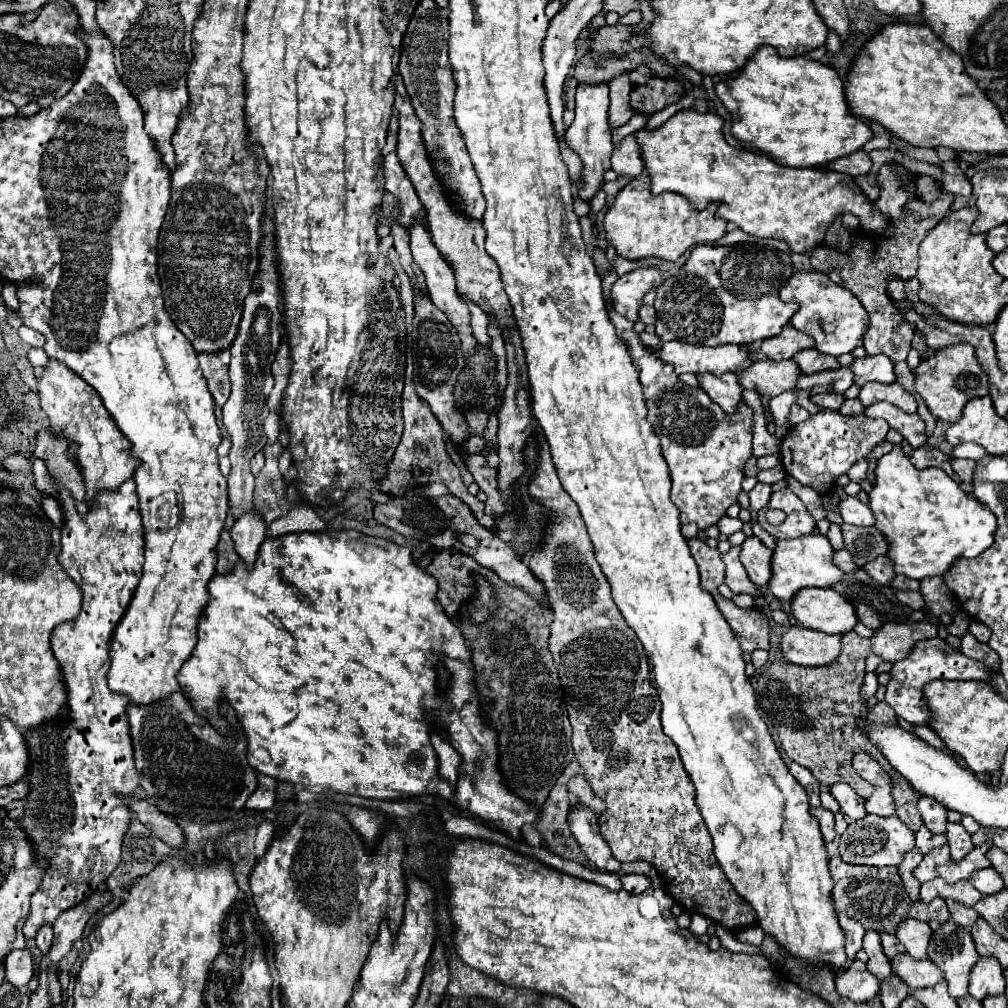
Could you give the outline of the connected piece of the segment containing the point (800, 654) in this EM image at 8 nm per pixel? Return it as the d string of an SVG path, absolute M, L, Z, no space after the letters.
M792 626L782 638L782 654L798 666L828 666L838 660L842 638L804 626Z

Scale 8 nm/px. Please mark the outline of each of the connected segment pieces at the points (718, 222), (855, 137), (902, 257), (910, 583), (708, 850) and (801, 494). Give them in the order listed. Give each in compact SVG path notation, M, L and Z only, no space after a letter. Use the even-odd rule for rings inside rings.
M640 174L632 178L630 184L616 194L614 204L606 212L604 216L606 240L612 242L616 254L628 260L638 260L646 256L678 260L690 246L714 242L726 234L726 220L716 216L718 206L720 204L708 204L704 210L698 210L682 194L666 192L654 196L650 194L650 176Z
M762 46L738 78L720 80L714 90L732 114L732 134L740 146L756 148L782 166L824 166L858 152L874 136L862 118L850 114L834 68L804 56L784 58L772 46Z
M942 192L942 196L932 202L926 204L922 200L914 200L910 202L910 206L906 208L906 218L902 222L894 222L894 238L884 240L882 236L870 236L870 234L862 234L858 240L858 246L854 246L854 250L850 250L850 254L838 254L836 250L826 250L826 246L818 246L812 250L812 266L814 270L826 274L830 280L834 280L838 286L848 288L858 300L860 304L866 308L868 316L870 316L870 326L864 334L864 348L868 354L886 354L890 360L898 362L898 360L906 360L908 352L912 350L912 338L914 338L914 326L910 326L902 314L896 314L894 304L886 292L886 284L888 278L896 276L900 280L908 280L912 276L916 276L918 272L918 246L920 242L926 238L926 232L932 230L948 212L950 212L950 204L952 204L952 194L950 192ZM912 212L916 212L922 220L912 220Z
M898 574L898 576L892 580L890 586L896 588L896 590L918 590L918 588L920 588L920 582L914 582L914 580Z
M534 422L534 428L538 432L538 438L540 438L540 460L538 460L538 466L536 466L536 472L534 476L530 478L528 482L528 494L534 496L534 500L542 502L546 508L552 510L552 520L550 520L550 526L546 530L546 540L544 540L544 546L532 556L530 560L530 570L538 576L538 580L544 582L544 586L548 588L548 598L550 598L550 608L554 610L554 622L550 626L550 652L554 656L554 662L558 666L558 672L560 672L560 682L564 686L564 694L566 694L566 706L568 706L568 718L570 718L570 724L572 724L572 746L574 746L574 754L576 754L576 760L584 772L584 778L588 780L588 784L592 786L592 790L602 798L604 796L604 802L606 802L606 810L602 812L602 816L598 818L600 820L600 832L602 836L606 838L606 842L610 844L612 848L612 854L620 860L620 862L632 862L632 860L648 860L656 866L660 878L662 878L662 884L666 886L666 892L670 896L674 896L674 900L678 900L686 910L690 912L698 912L698 914L704 914L708 918L712 918L714 922L720 922L724 928L728 930L738 930L738 928L746 928L746 926L752 926L756 922L756 912L754 908L734 890L734 886L728 882L728 878L724 876L716 856L714 856L714 850L712 850L712 838L708 834L708 828L704 824L704 818L700 814L700 810L696 808L696 792L694 792L694 784L690 780L690 776L686 774L684 766L682 766L682 760L680 760L680 754L678 754L678 748L674 746L674 742L662 732L662 726L660 726L660 700L658 700L658 694L650 682L650 668L648 668L648 660L646 660L646 654L644 654L644 648L642 644L638 642L638 636L634 634L634 630L624 622L618 606L612 602L612 596L610 596L610 584L606 582L596 558L594 558L594 550L590 546L590 538L588 538L588 532L586 532L586 526L584 526L584 520L578 512L578 506L572 502L572 498L566 494L566 490L562 488L558 476L556 476L556 468L552 464L552 458L550 458L550 450L546 446L546 440L544 440L544 434L542 434L542 428Z
M786 474L784 480L786 480L788 488L802 500L806 508L808 508L808 512L814 516L816 522L826 516L826 508L824 508L822 498L810 486L806 487L804 484L800 484L792 474Z

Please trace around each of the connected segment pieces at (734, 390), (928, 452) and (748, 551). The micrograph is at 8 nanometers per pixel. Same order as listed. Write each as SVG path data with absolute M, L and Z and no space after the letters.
M712 374L698 376L702 390L726 412L734 414L742 402L742 386L736 374L722 374L722 378L714 378Z
M904 440L904 442L902 442L902 450L908 454L908 458L912 460L912 464L914 464L916 468L936 466L936 468L942 468L946 474L950 474L956 482L960 482L960 480L958 480L958 476L956 476L956 472L954 472L954 470L952 470L952 466L950 466L950 458L948 458L944 452L940 452L940 450L932 448L930 444L924 444L922 448L910 450L910 444Z
M750 536L742 544L740 558L750 580L760 588L768 588L772 578L772 550L766 548L758 536Z

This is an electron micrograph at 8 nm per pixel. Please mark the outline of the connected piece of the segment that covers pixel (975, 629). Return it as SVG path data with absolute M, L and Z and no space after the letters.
M972 620L970 624L970 634L978 640L978 642L988 642L990 640L990 630L986 624L978 622L978 620Z

